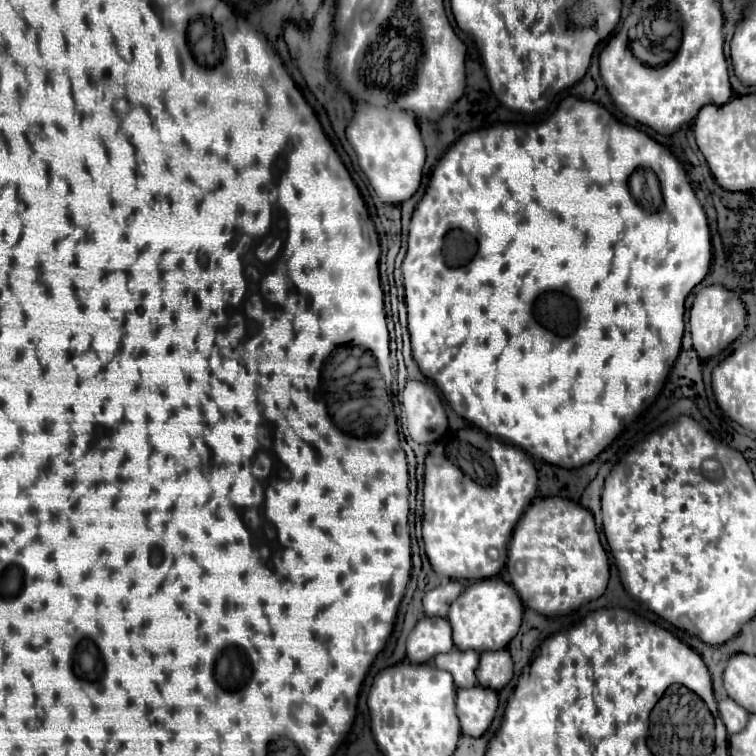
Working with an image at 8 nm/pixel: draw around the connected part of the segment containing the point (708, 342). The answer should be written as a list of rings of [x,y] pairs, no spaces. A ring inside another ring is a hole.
[[[706,285],[696,293],[690,309],[690,333],[694,349],[698,351],[700,359],[710,359],[718,355],[736,337],[740,337],[744,327],[746,327],[746,309],[736,291],[730,291],[722,285]]]

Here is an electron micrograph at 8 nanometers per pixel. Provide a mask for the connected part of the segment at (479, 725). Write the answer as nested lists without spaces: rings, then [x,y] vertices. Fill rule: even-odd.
[[[476,685],[472,689],[458,689],[456,715],[464,735],[480,737],[492,723],[498,709],[498,695],[492,689]]]

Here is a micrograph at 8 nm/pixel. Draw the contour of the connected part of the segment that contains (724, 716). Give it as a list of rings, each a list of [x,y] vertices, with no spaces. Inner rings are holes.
[[[730,697],[718,701],[718,711],[720,711],[720,719],[724,721],[730,735],[744,729],[746,721],[748,721],[748,711],[744,707],[740,707],[736,701],[732,701]]]

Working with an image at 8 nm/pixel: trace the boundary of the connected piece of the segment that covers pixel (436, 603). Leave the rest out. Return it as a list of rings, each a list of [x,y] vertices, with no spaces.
[[[448,581],[448,583],[442,583],[434,589],[430,589],[424,599],[422,599],[422,605],[424,605],[424,611],[428,617],[446,617],[448,613],[448,607],[450,603],[462,593],[462,583],[460,581]]]

